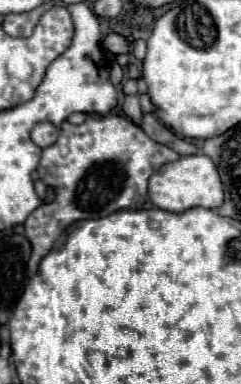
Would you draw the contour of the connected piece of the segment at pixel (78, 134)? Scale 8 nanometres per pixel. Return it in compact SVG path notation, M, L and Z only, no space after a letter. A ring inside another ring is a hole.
M87 116L79 126L63 122L57 142L43 150L37 166L39 178L55 190L55 198L49 204L41 204L23 224L25 238L33 248L29 270L37 270L41 258L69 224L85 218L103 218L117 210L139 208L139 200L147 196L147 182L153 172L177 158L175 150L151 140L125 116Z

